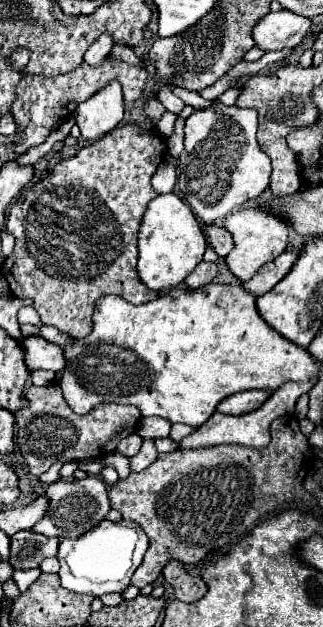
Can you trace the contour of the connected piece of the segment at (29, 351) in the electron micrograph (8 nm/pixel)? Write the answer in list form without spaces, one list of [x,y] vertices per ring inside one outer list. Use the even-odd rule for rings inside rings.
[[[27,337],[19,341],[23,353],[25,353],[25,367],[27,371],[37,369],[51,369],[61,371],[65,367],[65,359],[59,345],[53,345],[41,337]]]

